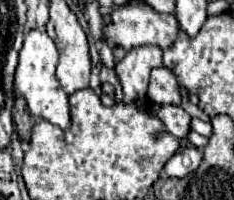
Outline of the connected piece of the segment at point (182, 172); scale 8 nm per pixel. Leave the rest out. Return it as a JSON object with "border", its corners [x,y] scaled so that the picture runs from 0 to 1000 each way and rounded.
{"border":[[[791,735],[765,745],[714,815],[705,815],[705,865],[714,885],[765,885],[782,895],[791,875],[825,865],[850,835],[859,805],[859,755],[833,735]]]}

